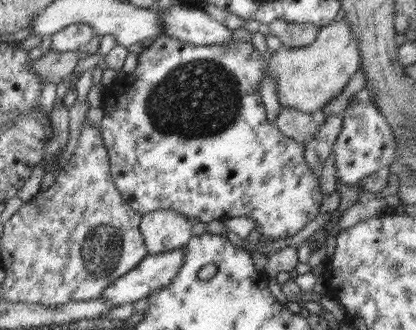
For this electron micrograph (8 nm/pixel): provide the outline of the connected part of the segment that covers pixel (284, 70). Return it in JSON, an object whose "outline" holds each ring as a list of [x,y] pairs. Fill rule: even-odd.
{"outline":[[[344,19],[318,30],[313,44],[301,48],[280,48],[264,60],[265,73],[277,81],[277,97],[281,107],[290,107],[297,111],[321,114],[321,110],[332,99],[338,97],[349,80],[361,68],[359,41]]]}

